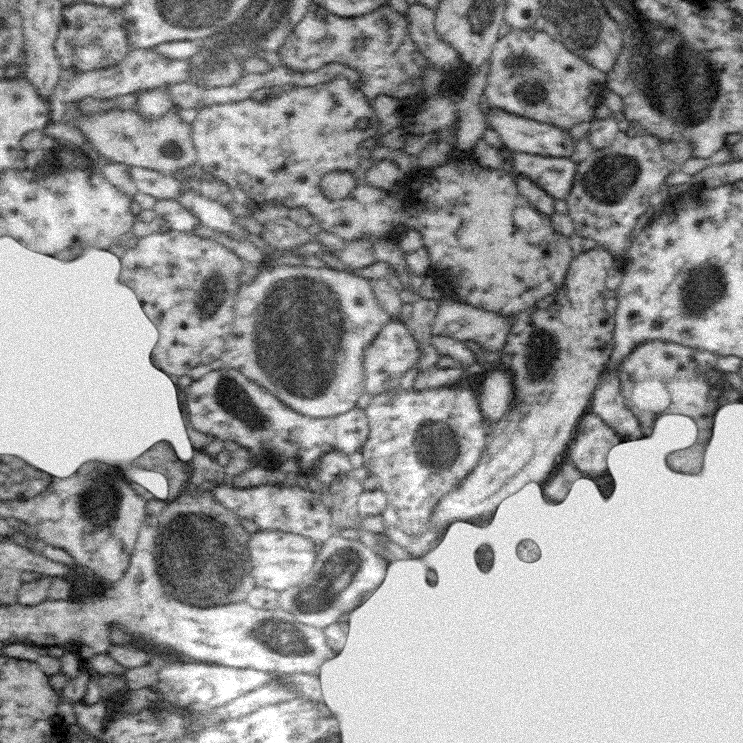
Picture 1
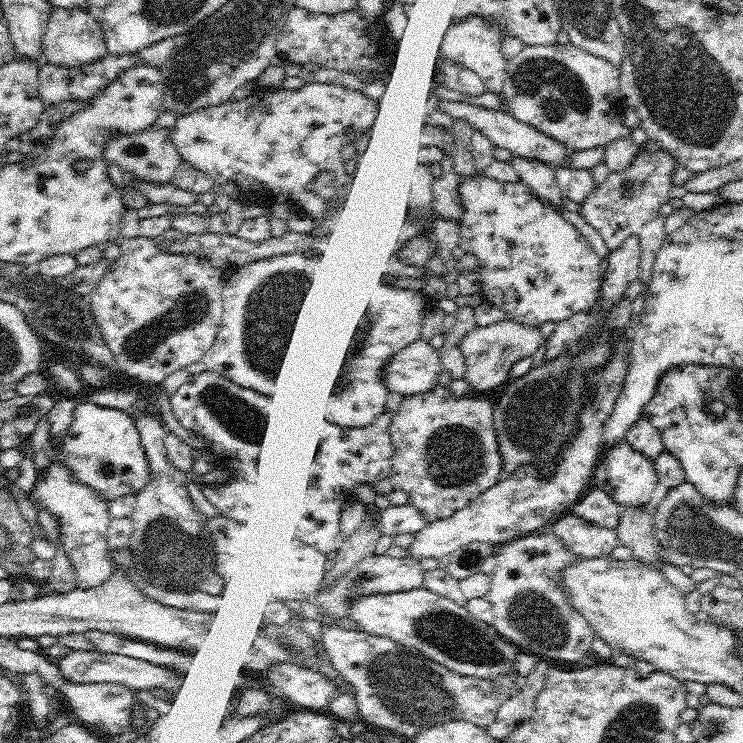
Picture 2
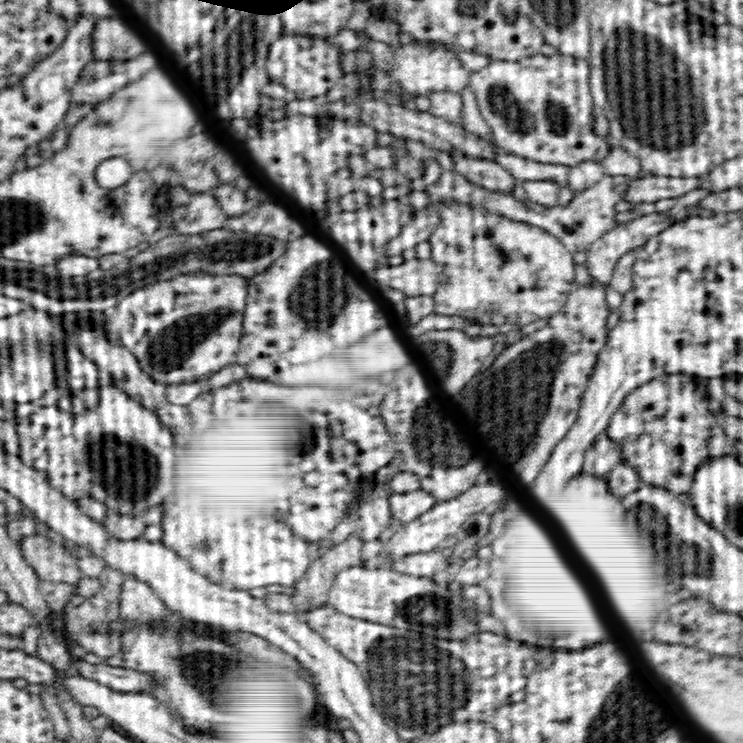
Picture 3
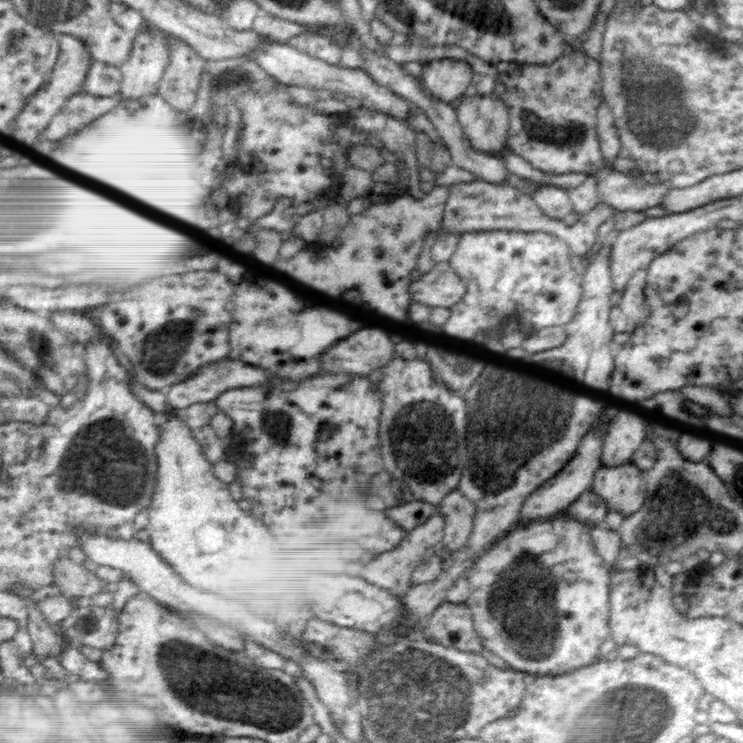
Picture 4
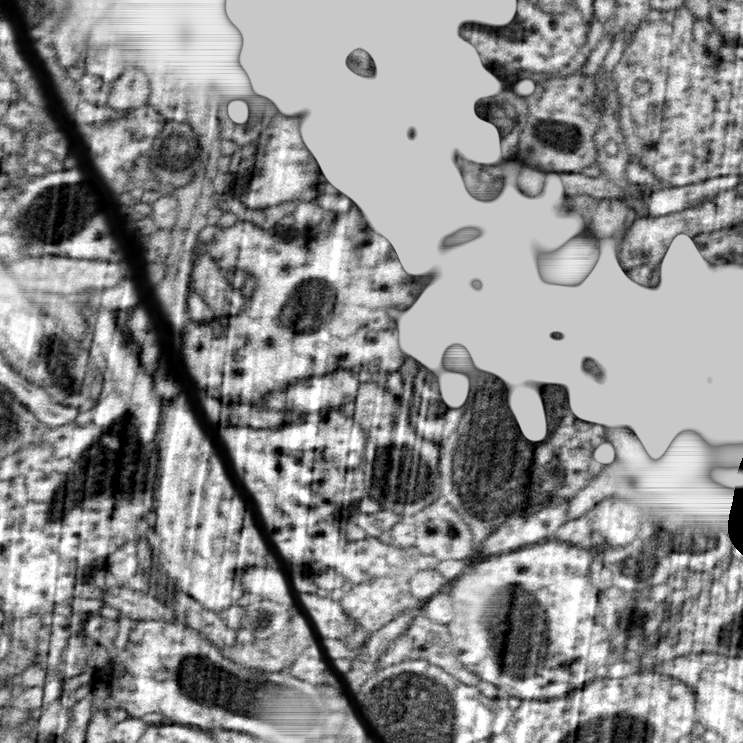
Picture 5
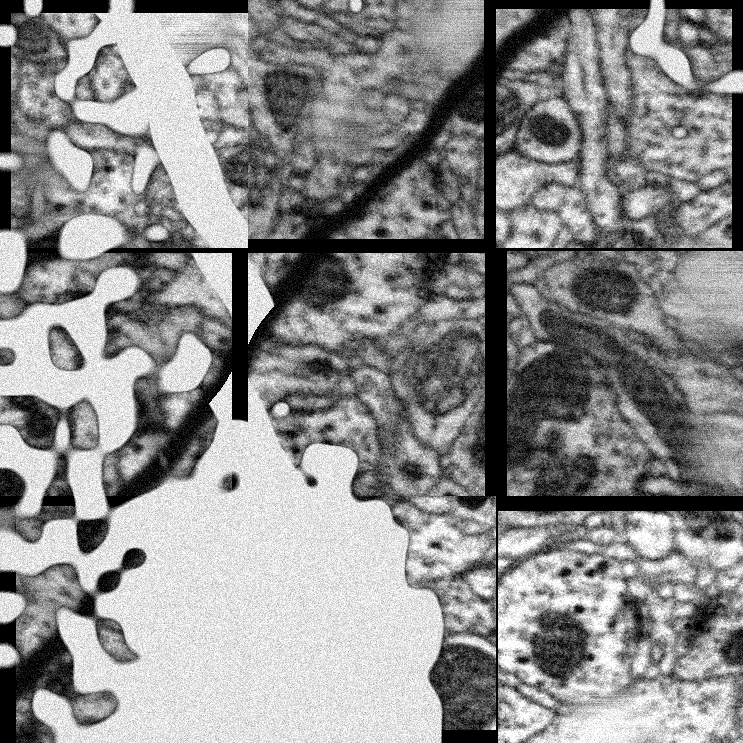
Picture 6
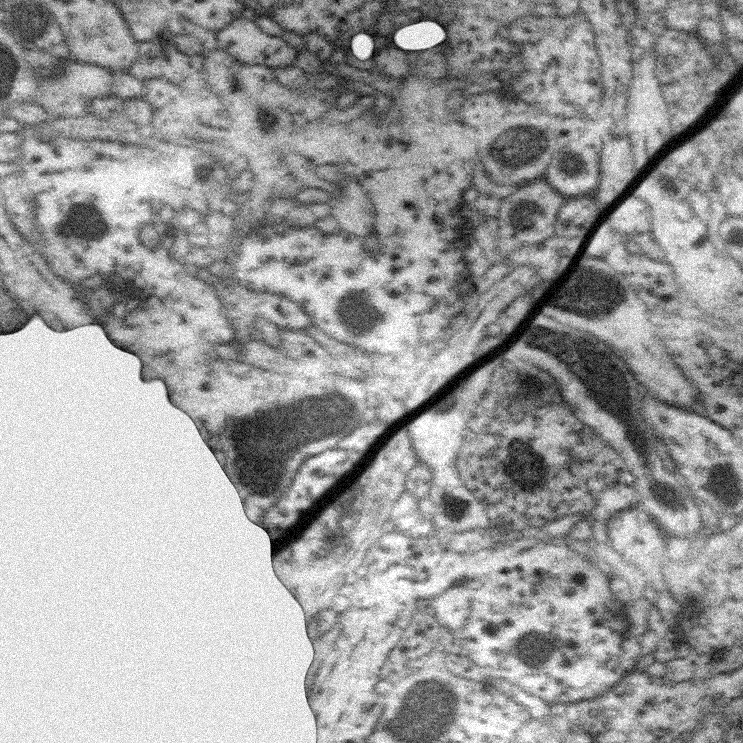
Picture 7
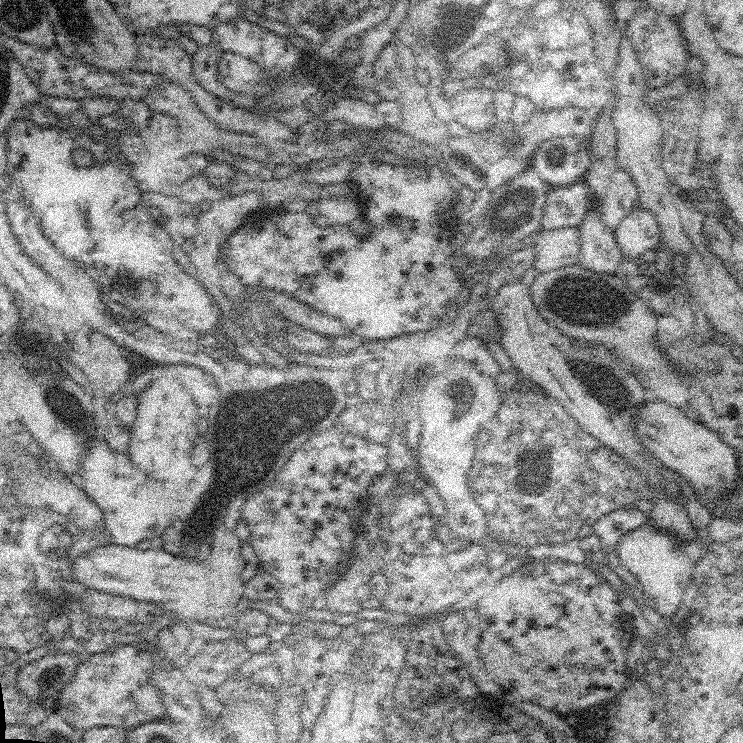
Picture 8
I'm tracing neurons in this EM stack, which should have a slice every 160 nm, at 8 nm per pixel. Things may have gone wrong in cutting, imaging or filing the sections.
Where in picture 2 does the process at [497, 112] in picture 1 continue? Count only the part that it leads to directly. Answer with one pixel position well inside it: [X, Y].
[502, 129]

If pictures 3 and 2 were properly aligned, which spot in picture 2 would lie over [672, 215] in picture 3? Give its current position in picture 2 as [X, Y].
[697, 215]

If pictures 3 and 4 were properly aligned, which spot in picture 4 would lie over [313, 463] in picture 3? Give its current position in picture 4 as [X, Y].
[304, 458]

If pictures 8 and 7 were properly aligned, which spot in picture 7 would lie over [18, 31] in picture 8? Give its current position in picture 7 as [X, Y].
[21, 34]

